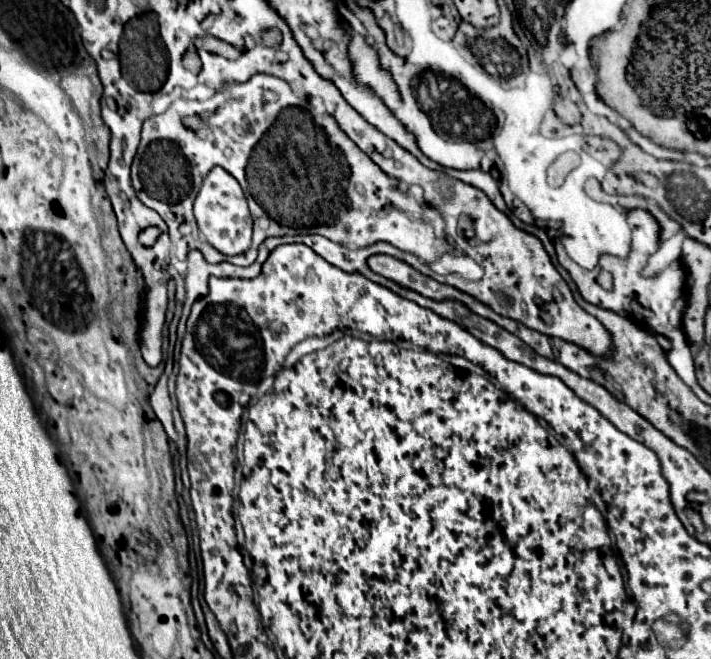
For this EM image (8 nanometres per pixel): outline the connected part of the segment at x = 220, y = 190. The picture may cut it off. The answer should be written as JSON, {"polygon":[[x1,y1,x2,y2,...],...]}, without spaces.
{"polygon":[[213,167,195,199,195,219,203,237,223,255,239,255,251,247,251,215,239,181,223,167]]}

